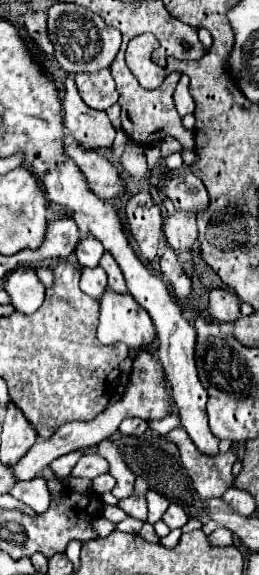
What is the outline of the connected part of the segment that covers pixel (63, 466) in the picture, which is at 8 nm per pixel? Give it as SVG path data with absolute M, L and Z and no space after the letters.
M77 449L77 451L69 453L69 455L63 457L63 459L55 459L55 463L51 463L51 469L53 469L59 477L67 477L67 475L71 473L73 465L75 465L81 457L83 457L83 449Z

